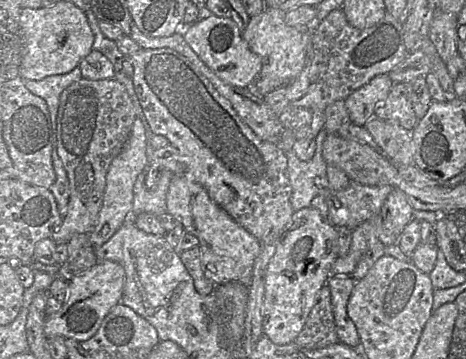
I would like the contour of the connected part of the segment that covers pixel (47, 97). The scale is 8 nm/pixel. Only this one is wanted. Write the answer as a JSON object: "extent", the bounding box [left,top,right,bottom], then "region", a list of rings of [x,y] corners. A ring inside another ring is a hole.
{"extent":[24,66,82,126],"region":[[[77,66],[65,74],[51,75],[41,80],[24,80],[24,83],[25,87],[31,93],[42,98],[46,102],[55,126],[60,94],[70,84],[81,78],[82,74],[80,68]]]}

